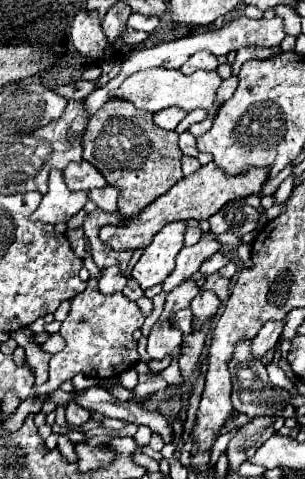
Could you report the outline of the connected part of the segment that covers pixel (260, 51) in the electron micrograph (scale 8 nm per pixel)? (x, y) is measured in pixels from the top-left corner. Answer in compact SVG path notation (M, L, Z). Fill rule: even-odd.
M242 47L237 51L237 57L233 64L231 75L238 75L242 65L250 59L266 59L281 53L281 47Z

